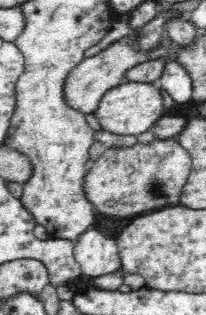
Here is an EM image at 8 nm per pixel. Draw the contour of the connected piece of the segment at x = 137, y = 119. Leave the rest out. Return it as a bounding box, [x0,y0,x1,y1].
[94,80,167,135]

